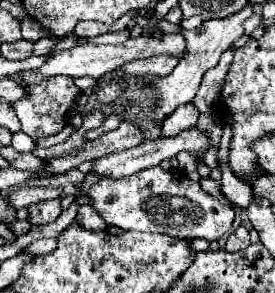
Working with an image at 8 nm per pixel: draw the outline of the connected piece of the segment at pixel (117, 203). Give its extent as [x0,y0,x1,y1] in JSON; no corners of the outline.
[91,166,233,240]

